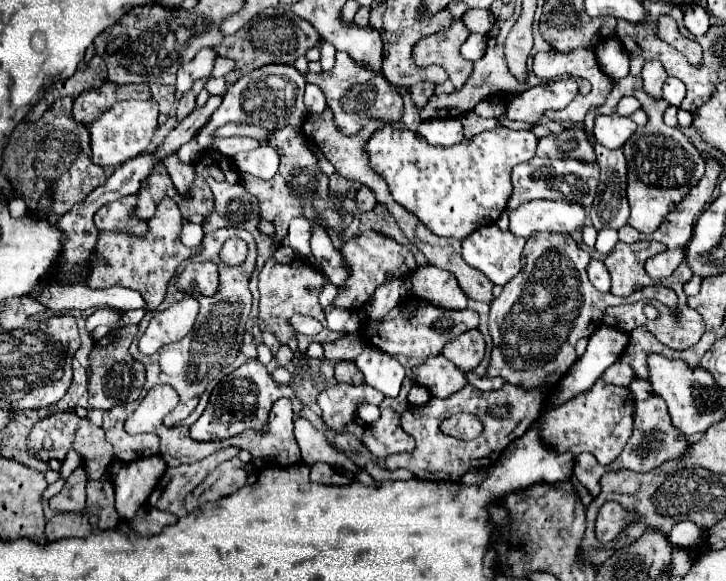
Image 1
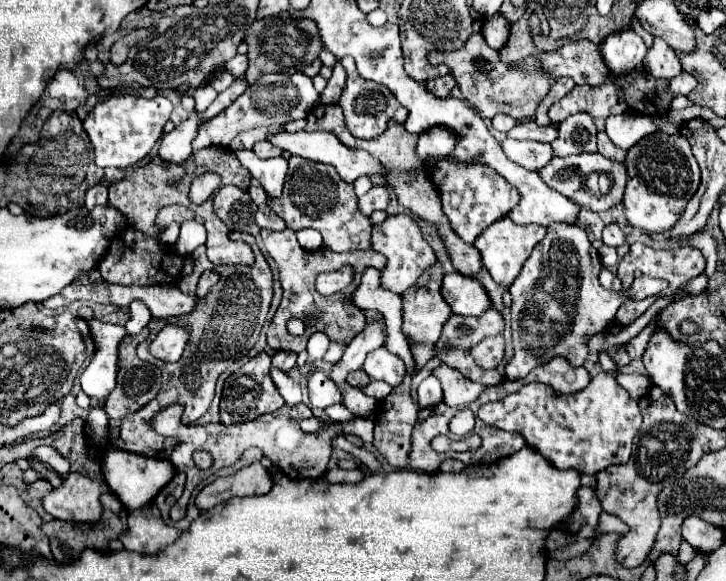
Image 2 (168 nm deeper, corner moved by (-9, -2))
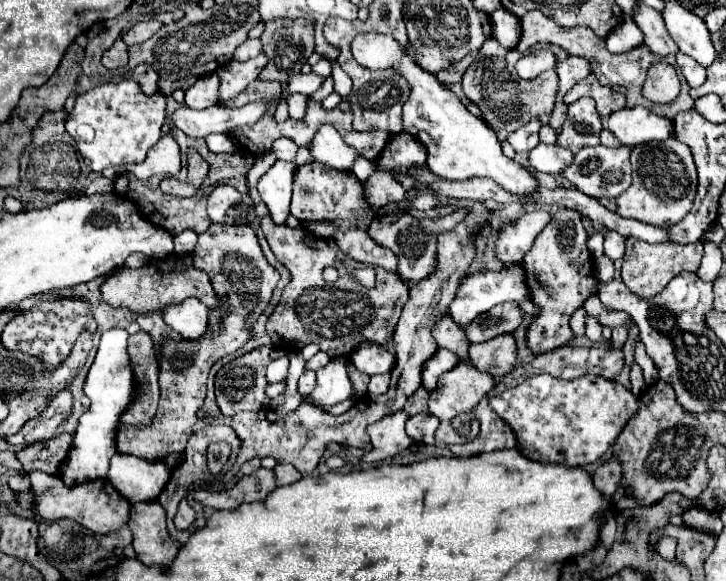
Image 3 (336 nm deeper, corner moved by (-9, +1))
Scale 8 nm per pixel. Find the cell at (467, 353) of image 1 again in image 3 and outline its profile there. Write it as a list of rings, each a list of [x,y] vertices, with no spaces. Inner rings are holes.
[[[501,334],[483,344],[469,344],[469,358],[479,372],[505,376],[515,368],[517,344],[511,334]]]

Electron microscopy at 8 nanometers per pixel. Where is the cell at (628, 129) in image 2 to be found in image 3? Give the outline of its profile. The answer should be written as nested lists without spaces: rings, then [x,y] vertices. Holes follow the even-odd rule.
[[[643,106],[623,108],[609,116],[609,130],[625,146],[639,146],[651,140],[667,140],[673,136],[673,122],[653,114]]]

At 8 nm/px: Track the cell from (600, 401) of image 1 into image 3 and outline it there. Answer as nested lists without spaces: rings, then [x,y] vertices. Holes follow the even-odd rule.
[[[537,374],[527,378],[523,384],[505,390],[503,394],[491,398],[493,410],[503,418],[517,436],[517,450],[537,462],[547,464],[567,464],[567,466],[587,466],[599,460],[607,448],[621,434],[625,422],[637,412],[637,398],[621,386],[619,382],[607,382],[605,378],[577,378],[577,380],[557,380],[549,374]]]

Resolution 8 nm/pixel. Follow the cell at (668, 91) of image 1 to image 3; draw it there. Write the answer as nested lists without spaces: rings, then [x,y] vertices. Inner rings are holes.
[[[677,52],[677,66],[681,68],[681,72],[687,78],[691,88],[701,86],[705,82],[705,68],[701,64],[697,64],[691,56],[685,56],[685,54]]]

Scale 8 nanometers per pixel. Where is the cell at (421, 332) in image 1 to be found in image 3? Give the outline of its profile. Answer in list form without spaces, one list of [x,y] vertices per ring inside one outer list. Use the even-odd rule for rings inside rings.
[[[505,302],[493,306],[489,312],[481,314],[467,326],[467,340],[469,342],[487,342],[499,334],[511,334],[523,322],[525,312],[519,308],[517,302]]]

